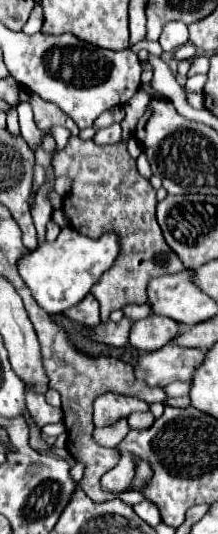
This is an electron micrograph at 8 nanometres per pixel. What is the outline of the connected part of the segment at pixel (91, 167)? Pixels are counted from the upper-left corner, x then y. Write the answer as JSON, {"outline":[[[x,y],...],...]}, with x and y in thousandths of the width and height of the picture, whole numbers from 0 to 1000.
{"outline":[[[628,170],[592,197],[573,197],[573,223],[564,223],[564,264],[546,272],[482,272],[454,275],[427,264],[381,264],[362,257],[317,257],[307,272],[261,287],[252,301],[252,328],[307,328],[335,335],[335,354],[289,373],[289,395],[326,418],[326,425],[399,444],[454,444],[482,433],[537,433],[555,444],[555,474],[518,500],[472,511],[454,530],[417,541],[427,556],[463,571],[463,601],[500,601],[509,582],[564,579],[592,567],[656,571],[674,567],[674,534],[702,519],[821,511],[849,504],[812,474],[775,466],[757,455],[739,429],[711,410],[711,354],[628,324],[619,298],[583,287],[583,260],[601,257],[628,223],[665,212],[674,193],[693,189],[683,178]]]}

